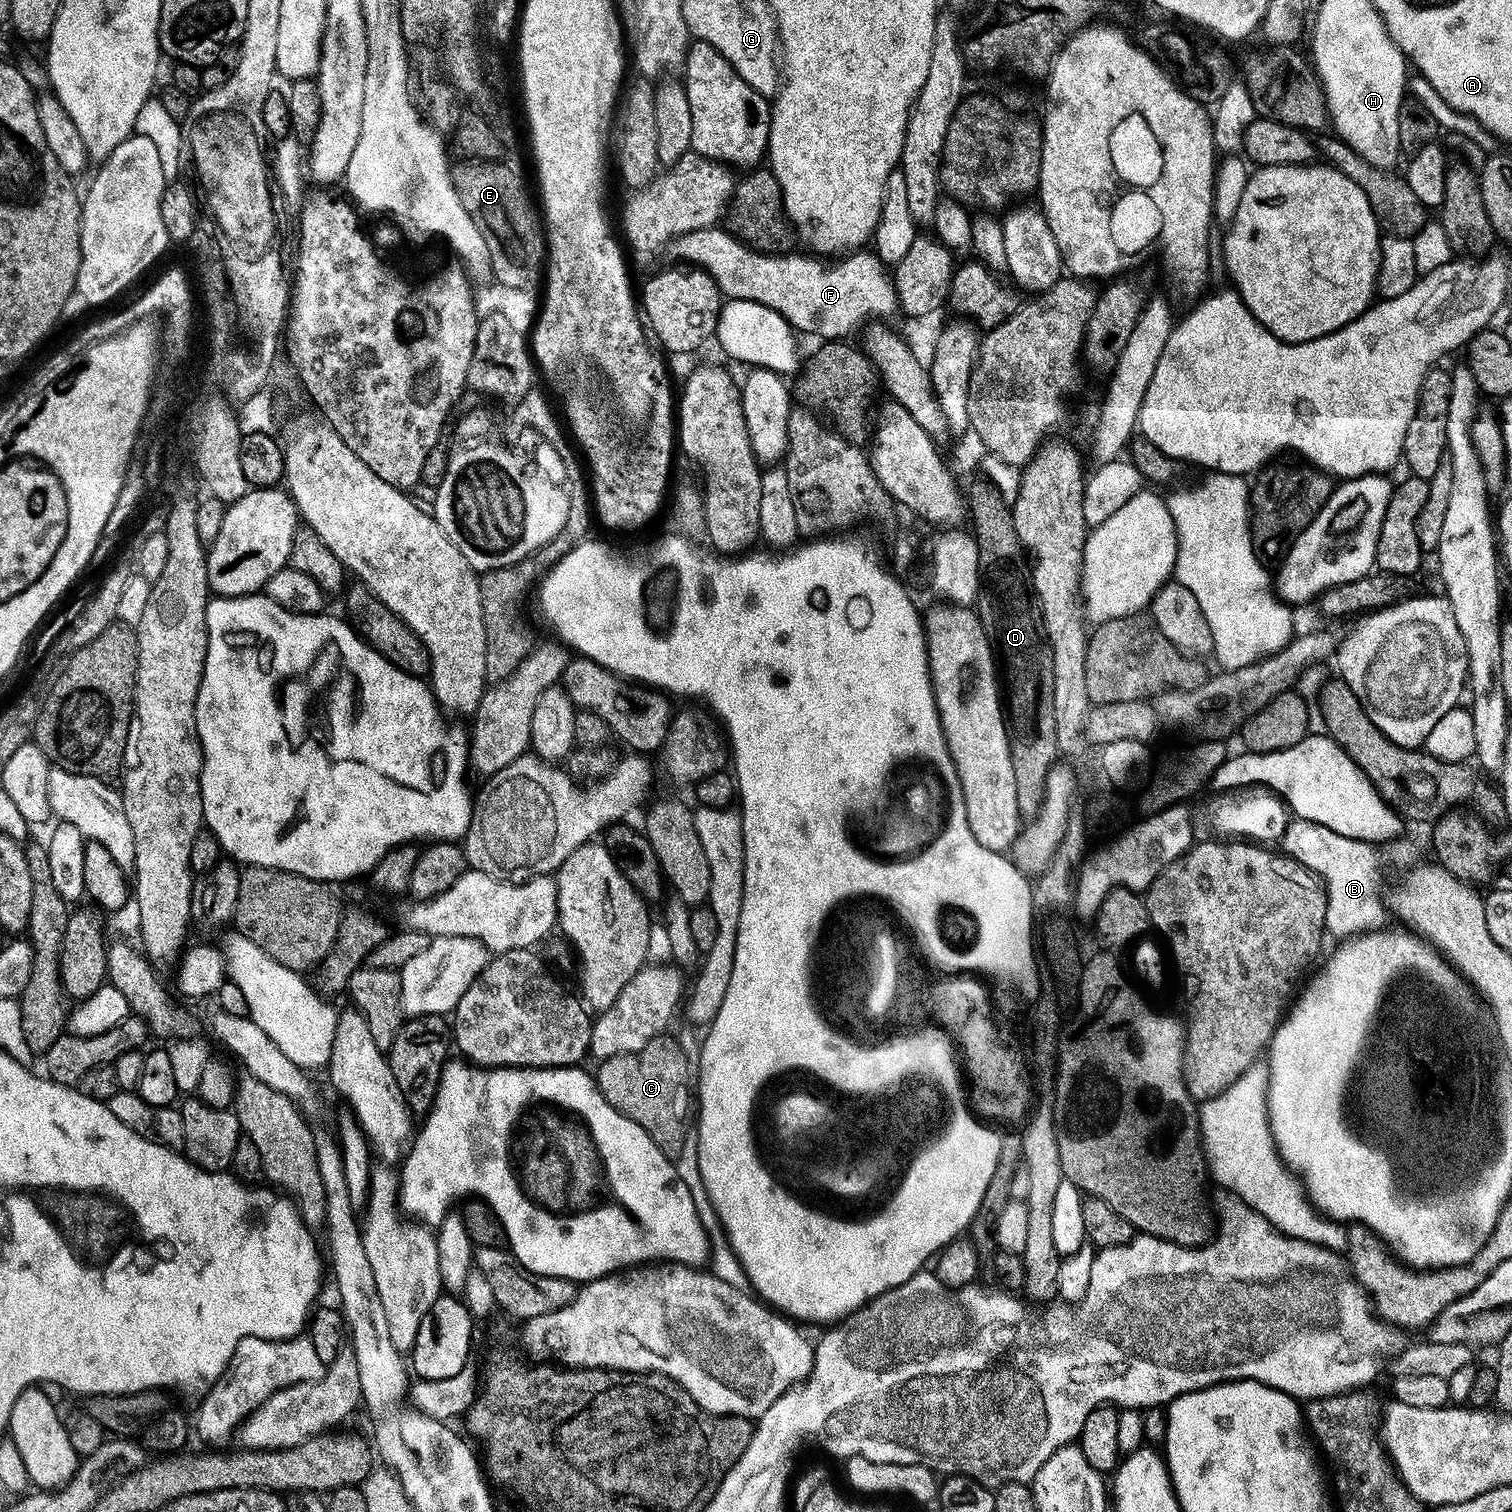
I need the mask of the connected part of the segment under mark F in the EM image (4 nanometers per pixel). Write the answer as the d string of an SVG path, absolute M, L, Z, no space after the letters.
M713 226L676 237L667 245L666 252L677 256L680 259L677 261L685 265L699 268L715 284L721 297L749 300L773 308L797 333L817 332L828 342L848 338L856 327L859 329L865 323L863 320L867 316L888 316L897 311L896 291L892 288L889 273L868 250L853 251L840 258L837 264L823 264L820 261L823 259L811 255L780 256L755 252L740 243L733 233Z

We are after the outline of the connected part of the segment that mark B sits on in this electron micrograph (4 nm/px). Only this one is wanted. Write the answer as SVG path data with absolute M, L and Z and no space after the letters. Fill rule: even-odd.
M1302 818L1291 819L1286 825L1280 841L1281 851L1319 876L1325 885L1328 898L1325 931L1352 934L1379 929L1384 920L1384 898L1380 896L1381 865L1366 862L1366 857L1374 851L1373 843L1346 838L1334 830L1314 821ZM1383 900L1383 904L1382 904Z

